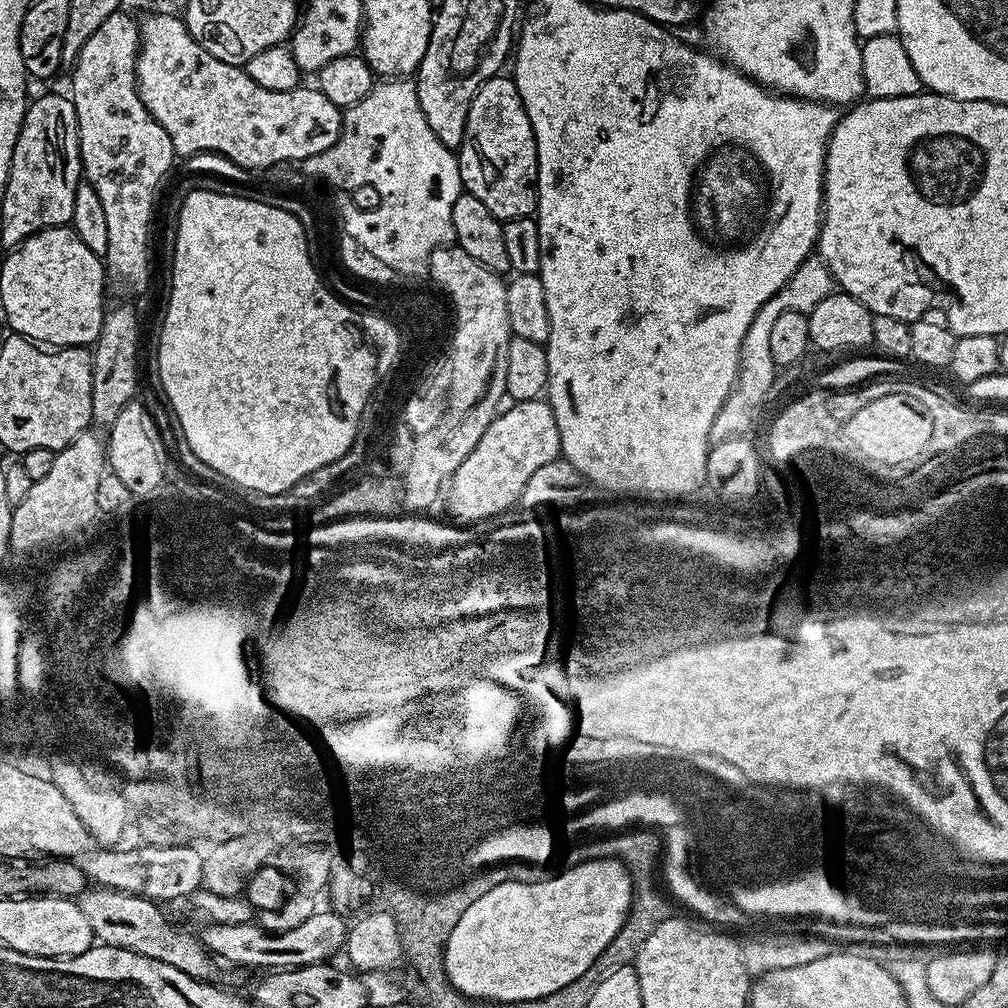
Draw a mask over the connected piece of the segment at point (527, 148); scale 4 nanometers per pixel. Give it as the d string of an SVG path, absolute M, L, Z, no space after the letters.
M497 74L481 84L468 107L464 137L458 149L461 182L467 195L478 198L497 220L513 220L532 216L536 210L536 139L530 118L522 106L522 98L511 75Z

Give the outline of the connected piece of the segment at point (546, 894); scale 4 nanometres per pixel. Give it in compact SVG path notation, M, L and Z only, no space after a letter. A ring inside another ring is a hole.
M619 859L582 860L553 880L525 878L502 882L471 902L445 944L444 975L449 983L473 1000L521 1003L562 990L585 974L622 930L634 899L634 876ZM547 920L548 936L543 928Z

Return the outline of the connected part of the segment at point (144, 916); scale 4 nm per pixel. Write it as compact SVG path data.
M88 890L81 892L78 903L82 914L86 914L87 920L90 921L93 937L100 944L125 948L131 952L142 954L144 958L154 958L158 962L166 962L195 980L212 982L217 979L215 977L217 961L212 953L204 947L203 939L199 935L191 936L186 929L171 924L167 914L160 909L163 907L157 901L132 895L129 892L113 891L111 893L112 908L103 912L98 905L92 904L90 892Z

